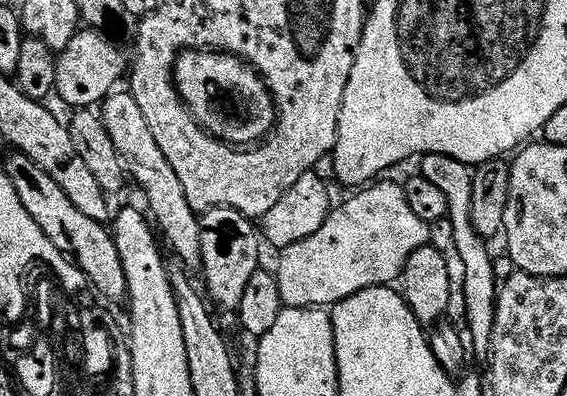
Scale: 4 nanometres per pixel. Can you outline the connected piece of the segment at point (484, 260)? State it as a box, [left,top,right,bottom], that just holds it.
[421,153,497,347]

